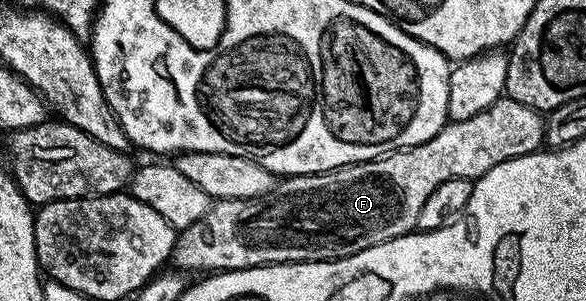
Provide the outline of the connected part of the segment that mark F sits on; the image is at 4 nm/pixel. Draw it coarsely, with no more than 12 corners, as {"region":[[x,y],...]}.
{"region":[[509,97],[367,163],[219,199],[172,263],[321,263],[409,235],[432,189],[543,146]]}

